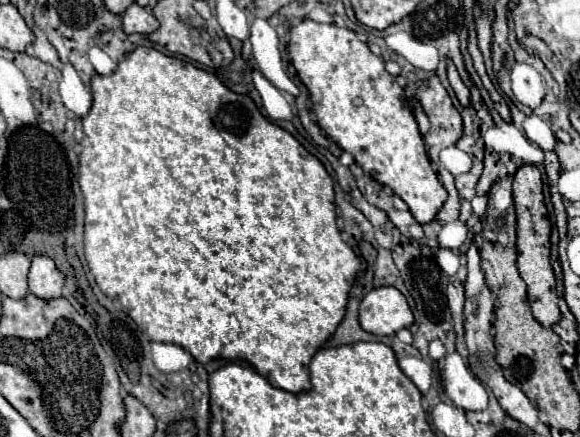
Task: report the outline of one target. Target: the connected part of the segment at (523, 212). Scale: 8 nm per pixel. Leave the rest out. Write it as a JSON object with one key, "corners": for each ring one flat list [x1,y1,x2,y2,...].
{"corners":[[520,166,514,176,514,204,516,204,516,252,518,252,518,272,528,286,528,300,534,318,542,326,554,326,560,320,558,296,556,296,556,278,550,266,550,230,552,224,548,220,548,210,544,204,544,184,542,174,536,166]]}

